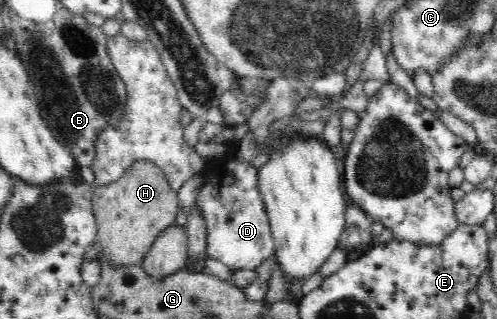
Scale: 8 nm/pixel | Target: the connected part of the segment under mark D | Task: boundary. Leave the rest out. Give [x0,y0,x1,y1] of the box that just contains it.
[196,144,277,270]

